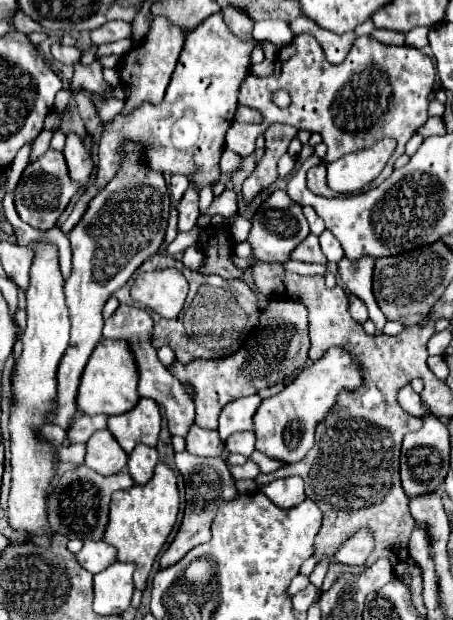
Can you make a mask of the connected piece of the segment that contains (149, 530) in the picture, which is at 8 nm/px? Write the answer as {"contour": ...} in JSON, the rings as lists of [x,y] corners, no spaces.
{"contour":[[[157,464],[153,478],[143,486],[131,486],[129,490],[113,492],[111,496],[111,512],[109,512],[109,524],[105,530],[105,542],[117,548],[117,560],[119,562],[133,562],[137,566],[135,570],[135,588],[145,590],[147,578],[151,572],[151,566],[155,562],[155,556],[167,542],[167,536],[171,534],[175,520],[179,512],[179,490],[177,490],[177,478],[175,472],[167,464]]]}

